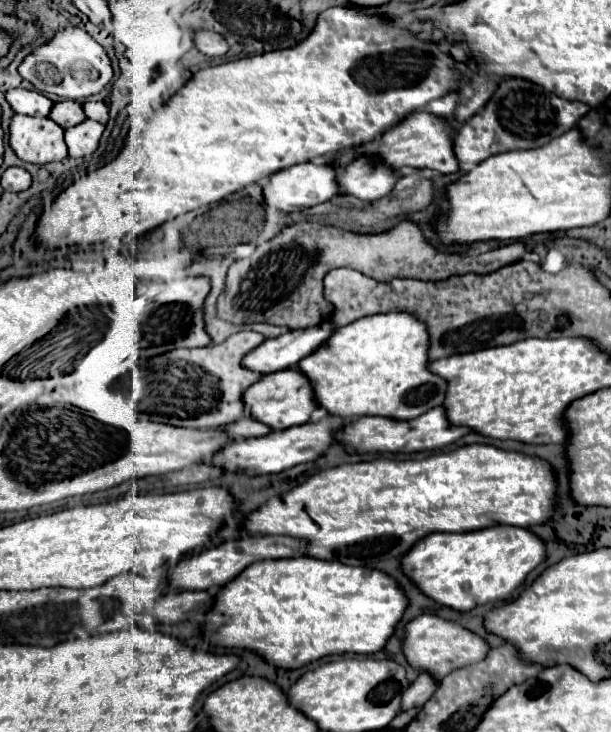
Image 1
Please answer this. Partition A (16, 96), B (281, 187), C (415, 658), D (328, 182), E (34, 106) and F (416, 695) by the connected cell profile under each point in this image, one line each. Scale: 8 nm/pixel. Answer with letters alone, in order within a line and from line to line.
A E
B D
C
F

